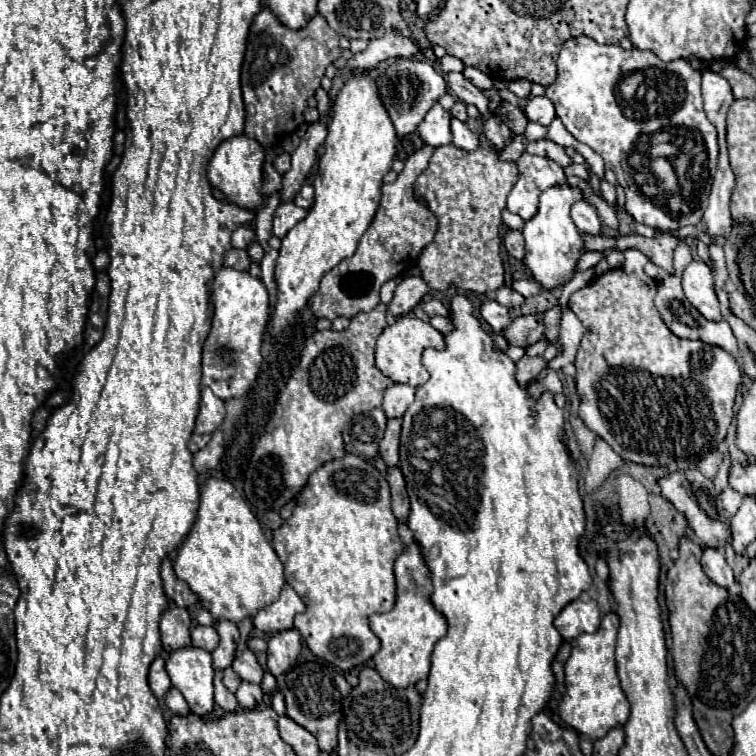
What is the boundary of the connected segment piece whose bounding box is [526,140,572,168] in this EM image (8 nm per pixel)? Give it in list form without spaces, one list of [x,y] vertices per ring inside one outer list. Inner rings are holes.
[[[536,140],[536,142],[528,142],[528,144],[526,144],[526,150],[528,150],[530,154],[546,156],[546,158],[558,162],[562,168],[566,168],[566,166],[572,164],[572,158],[566,154],[564,146],[554,144],[554,142],[550,142],[550,140]]]

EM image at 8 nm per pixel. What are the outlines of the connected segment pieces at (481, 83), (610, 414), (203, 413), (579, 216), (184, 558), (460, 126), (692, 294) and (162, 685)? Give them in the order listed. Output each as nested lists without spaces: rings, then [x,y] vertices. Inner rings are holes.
[[[466,66],[462,74],[464,74],[466,80],[470,80],[470,82],[472,82],[476,88],[480,88],[480,90],[492,90],[492,88],[494,88],[494,82],[492,82],[484,72],[480,72],[478,68]]]
[[[633,249],[625,251],[624,256],[621,270],[608,270],[588,286],[576,290],[568,300],[570,310],[586,328],[574,362],[576,390],[582,402],[580,418],[624,460],[644,466],[678,464],[686,468],[724,442],[742,372],[736,358],[720,346],[674,336],[654,306],[656,282],[644,274],[648,258]]]
[[[202,388],[202,400],[200,400],[200,410],[196,416],[196,434],[212,434],[218,430],[218,426],[224,420],[224,402],[212,394],[210,388]]]
[[[574,202],[572,206],[572,220],[580,234],[598,234],[600,232],[600,218],[596,210],[588,202]]]
[[[208,478],[200,492],[198,516],[178,550],[174,572],[178,580],[190,586],[200,606],[206,608],[216,622],[230,620],[240,624],[244,618],[254,618],[262,606],[276,602],[286,584],[284,564],[266,540],[260,522],[238,490],[230,482],[216,478]]]
[[[452,118],[452,136],[454,136],[452,144],[466,152],[474,152],[474,150],[478,150],[478,146],[482,146],[480,136],[474,134],[464,122],[460,122],[456,118]]]
[[[700,260],[690,262],[690,266],[682,274],[682,286],[688,302],[706,318],[720,320],[720,306],[714,292],[714,280],[710,268]]]
[[[156,656],[154,662],[150,664],[150,670],[148,670],[148,682],[150,682],[150,688],[154,692],[156,698],[164,698],[166,690],[170,690],[170,678],[164,670],[164,658],[162,656]]]

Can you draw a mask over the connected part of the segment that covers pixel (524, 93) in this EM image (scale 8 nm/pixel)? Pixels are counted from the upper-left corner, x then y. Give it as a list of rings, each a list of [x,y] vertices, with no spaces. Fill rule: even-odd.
[[[514,80],[508,84],[508,90],[514,92],[518,98],[528,98],[530,96],[530,82],[528,80]]]

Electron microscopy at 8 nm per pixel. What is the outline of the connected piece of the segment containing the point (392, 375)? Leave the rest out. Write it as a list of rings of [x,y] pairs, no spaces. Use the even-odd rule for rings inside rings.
[[[400,316],[400,320],[386,326],[386,330],[376,340],[376,366],[392,382],[422,386],[428,380],[428,370],[422,366],[422,352],[430,346],[436,350],[444,350],[444,334],[440,334],[428,322],[418,320],[416,316]]]

